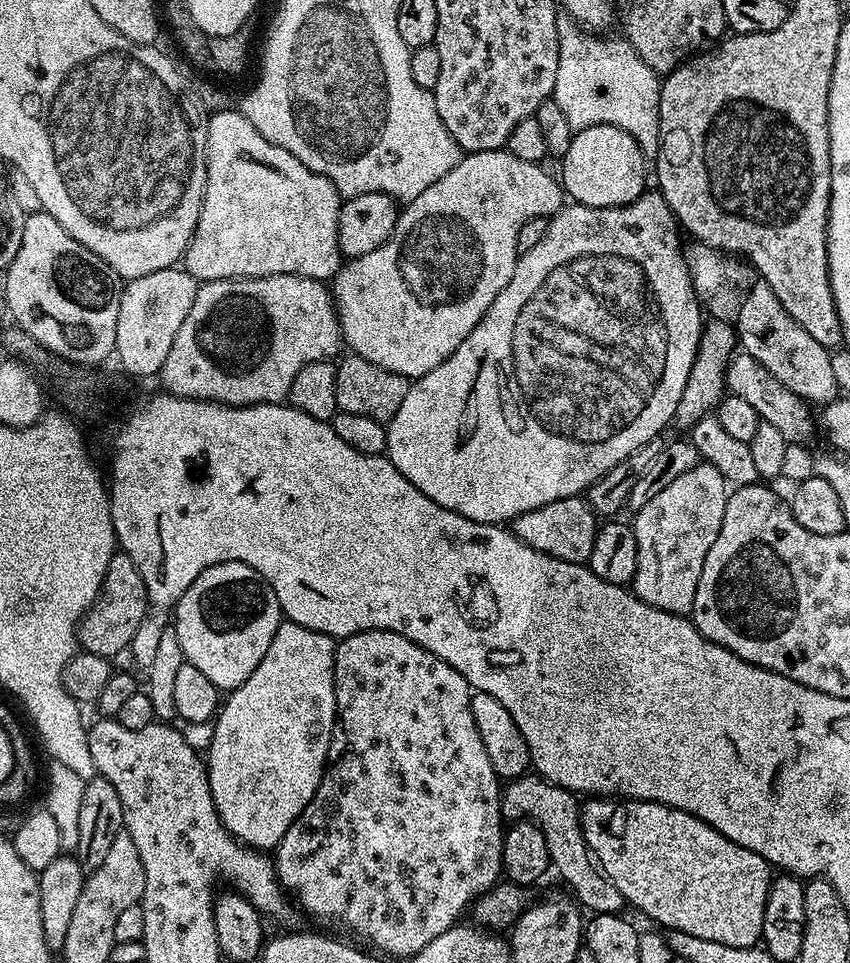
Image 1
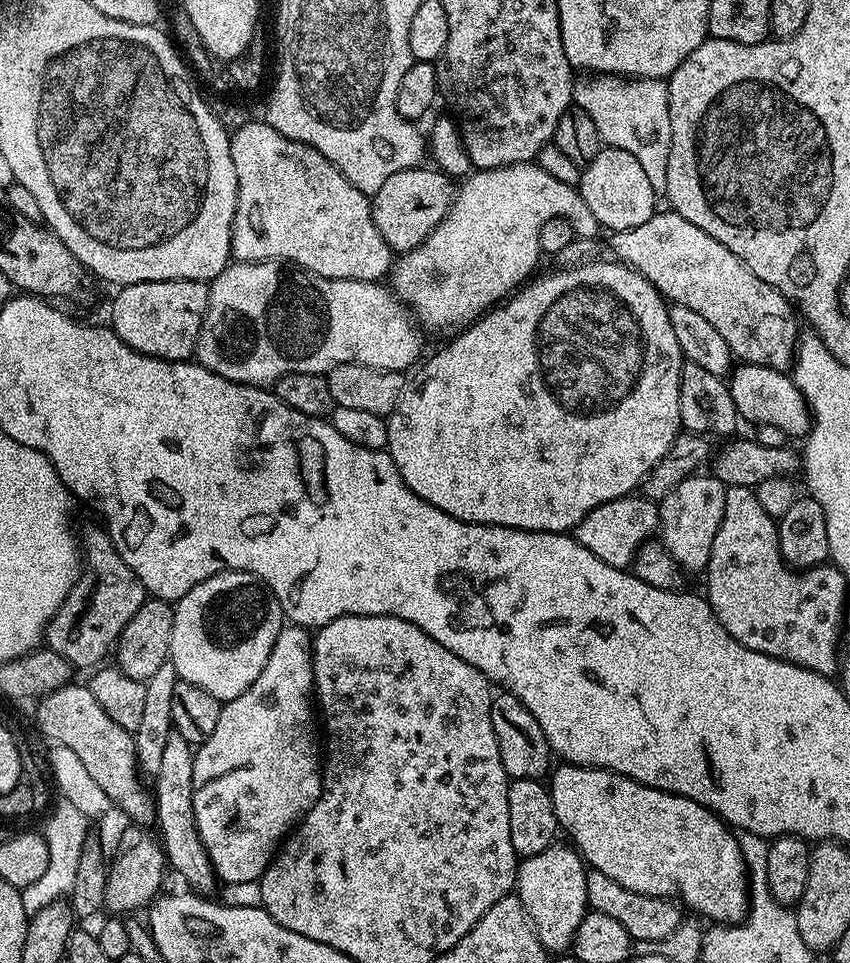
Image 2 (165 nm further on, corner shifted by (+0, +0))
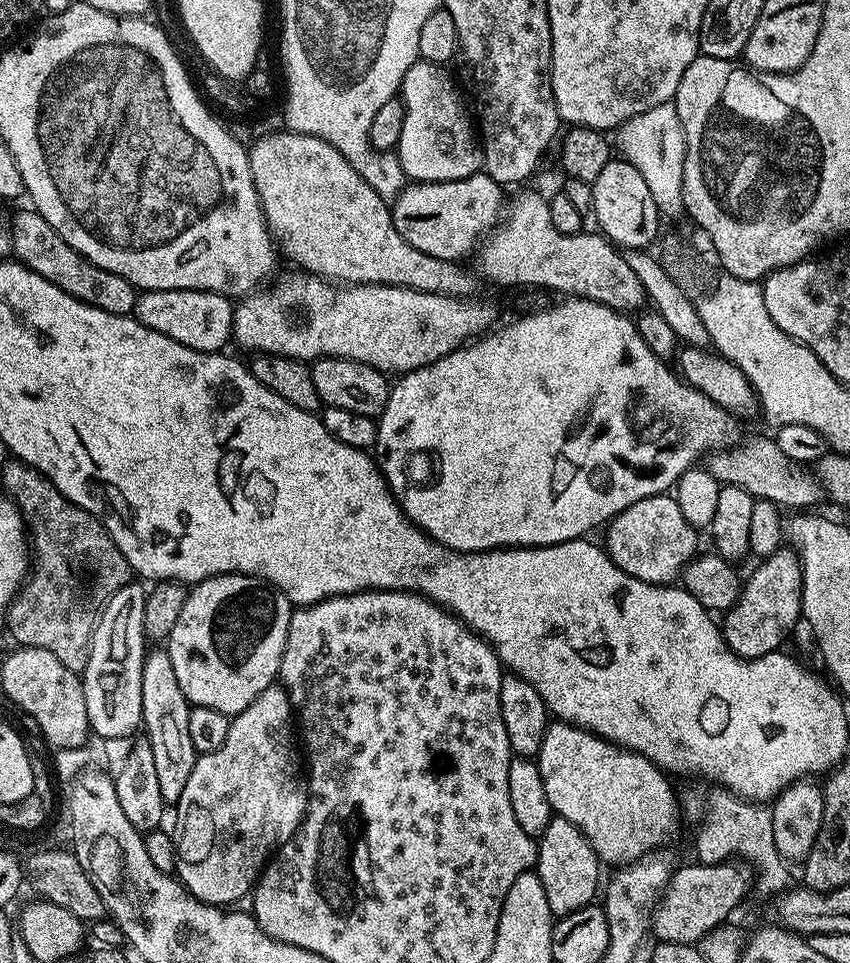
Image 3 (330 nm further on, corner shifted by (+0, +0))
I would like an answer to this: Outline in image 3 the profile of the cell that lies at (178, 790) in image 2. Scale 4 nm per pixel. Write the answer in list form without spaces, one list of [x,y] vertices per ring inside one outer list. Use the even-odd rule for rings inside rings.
[[[152,646],[144,654],[142,666],[142,728],[154,750],[154,767],[158,773],[158,787],[165,802],[179,802],[182,790],[194,770],[198,753],[190,742],[190,705],[178,678],[174,675],[174,662],[170,662],[167,647]]]

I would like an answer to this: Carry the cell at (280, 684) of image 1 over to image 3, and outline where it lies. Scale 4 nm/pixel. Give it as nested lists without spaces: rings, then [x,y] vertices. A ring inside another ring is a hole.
[[[273,686],[262,690],[246,710],[242,710],[237,716],[231,717],[228,722],[228,733],[226,742],[218,746],[218,750],[197,755],[194,762],[194,770],[190,770],[190,778],[186,782],[186,790],[182,790],[182,798],[178,802],[180,808],[181,824],[180,836],[176,840],[176,871],[181,884],[187,888],[194,898],[198,898],[207,904],[217,906],[232,906],[238,898],[249,895],[253,891],[254,885],[260,878],[269,860],[280,851],[280,847],[300,829],[300,823],[304,821],[304,815],[308,809],[308,786],[305,773],[302,771],[302,764],[296,761],[295,748],[298,748],[298,740],[294,735],[294,709],[288,692],[282,686]]]

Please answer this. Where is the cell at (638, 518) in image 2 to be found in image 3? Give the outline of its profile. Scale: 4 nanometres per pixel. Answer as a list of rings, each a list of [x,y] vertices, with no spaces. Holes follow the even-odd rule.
[[[665,494],[642,498],[634,506],[626,506],[607,525],[608,557],[626,574],[647,584],[666,584],[681,579],[684,568],[698,555],[698,530],[682,515],[675,495]]]

